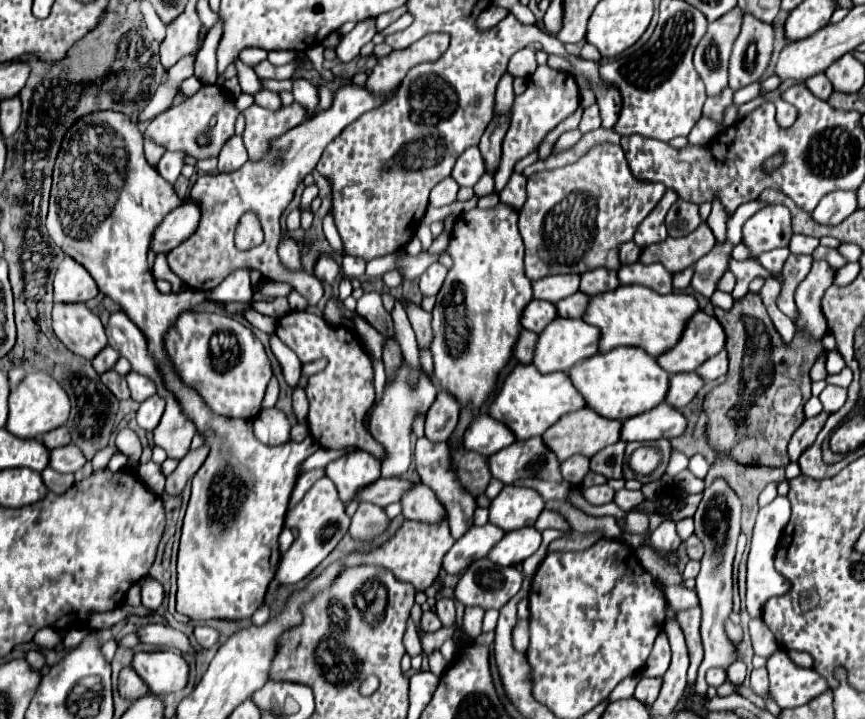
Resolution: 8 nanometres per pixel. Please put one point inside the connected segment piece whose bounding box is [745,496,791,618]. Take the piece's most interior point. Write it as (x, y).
(763, 582)

